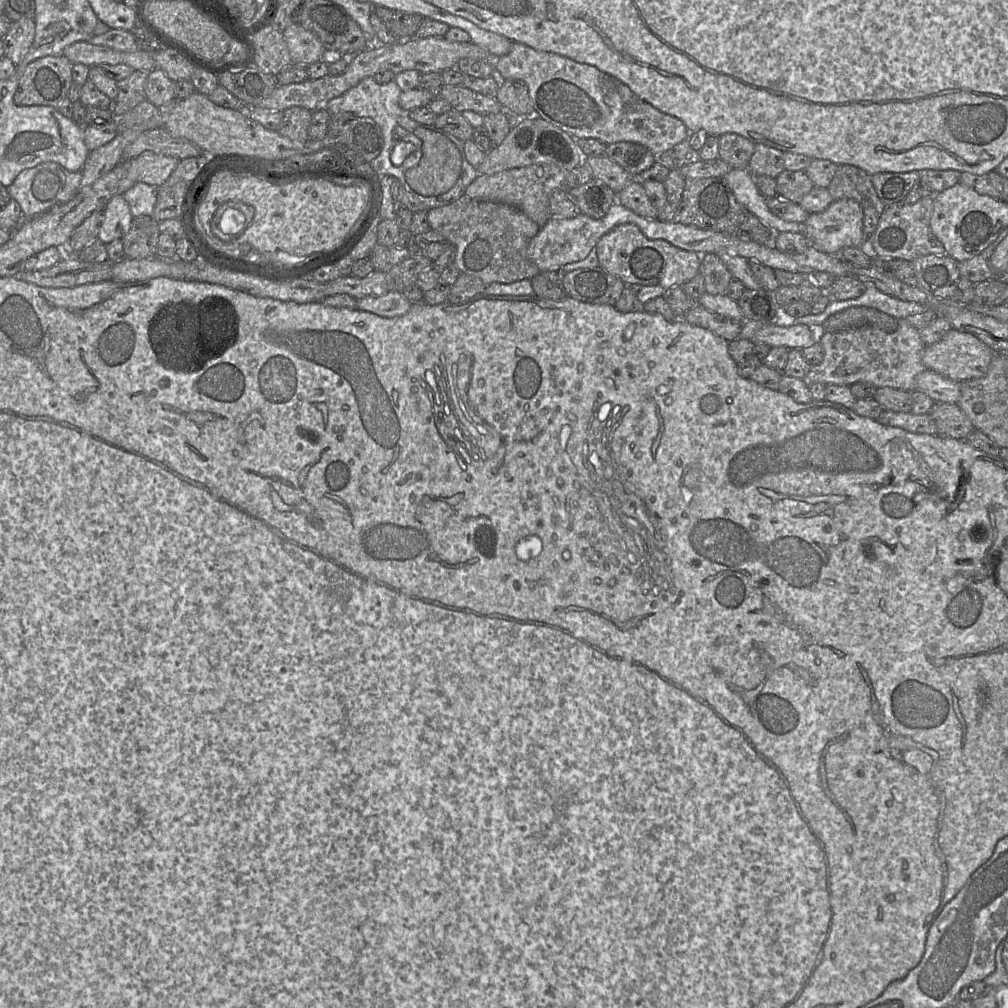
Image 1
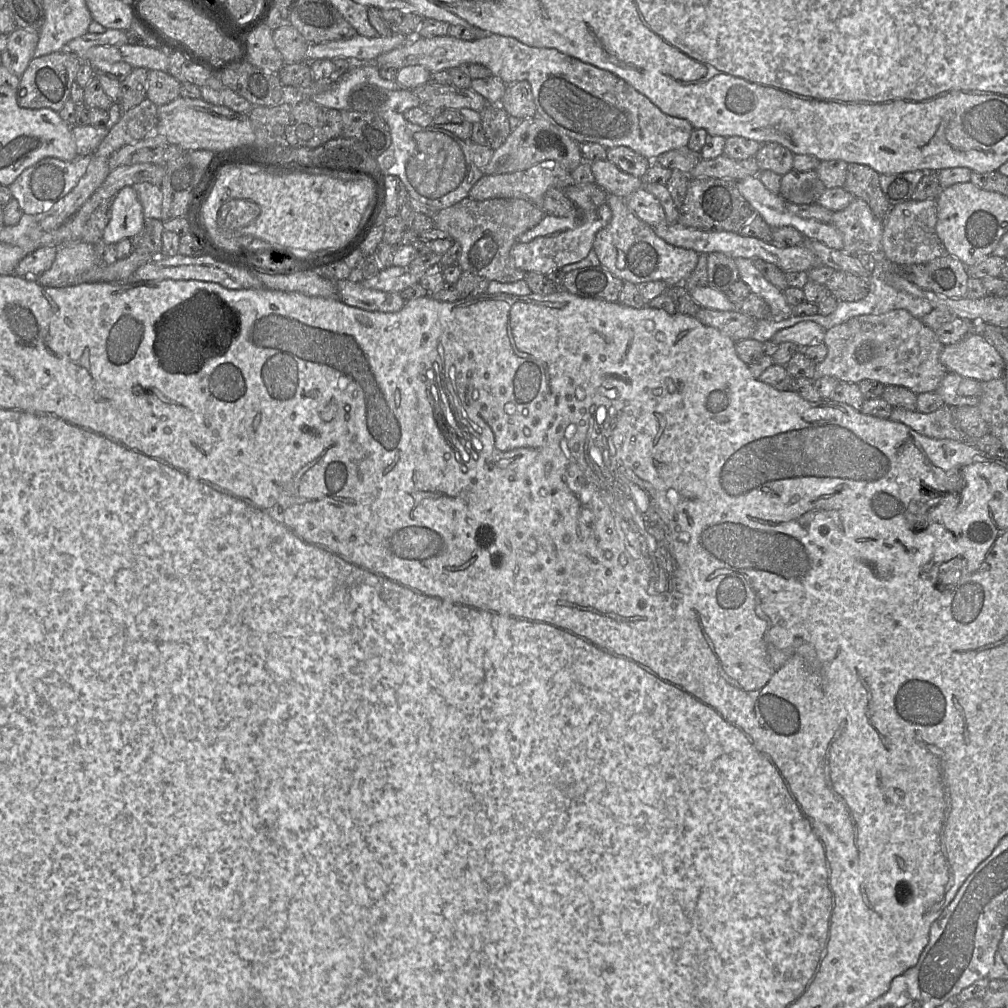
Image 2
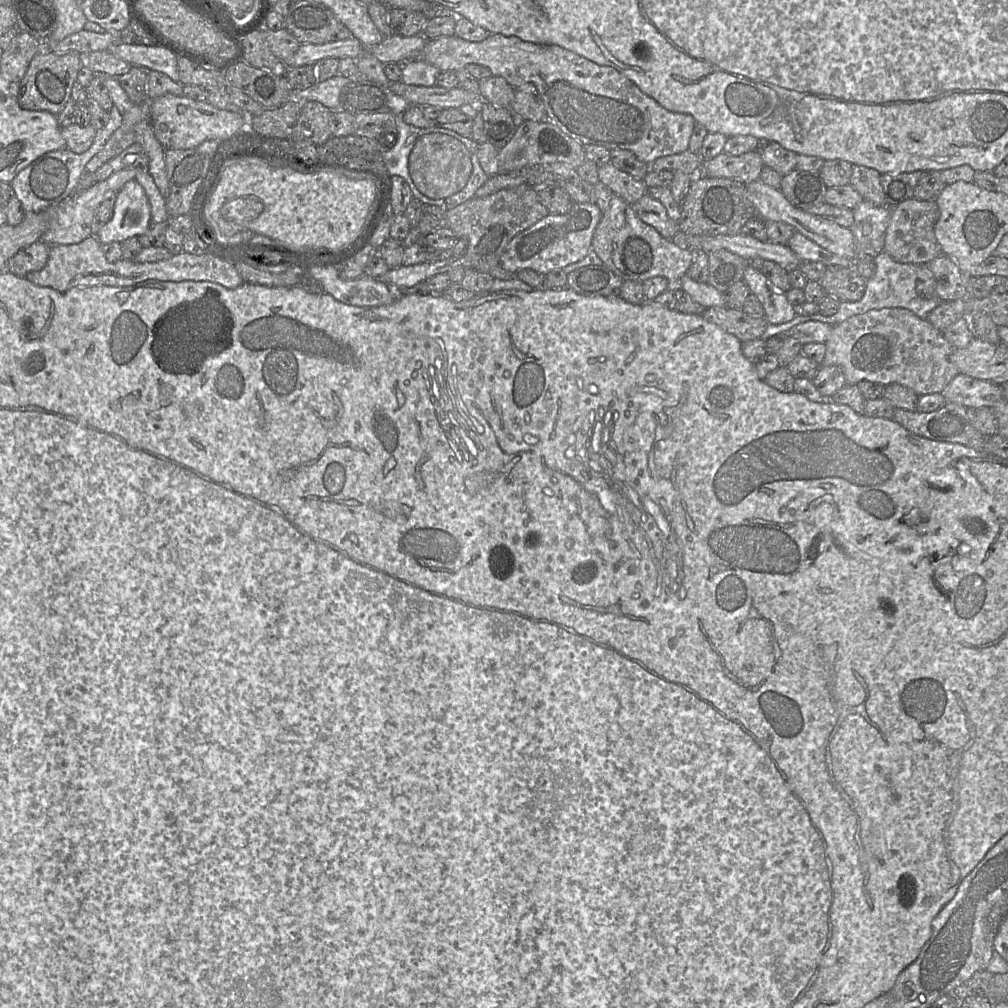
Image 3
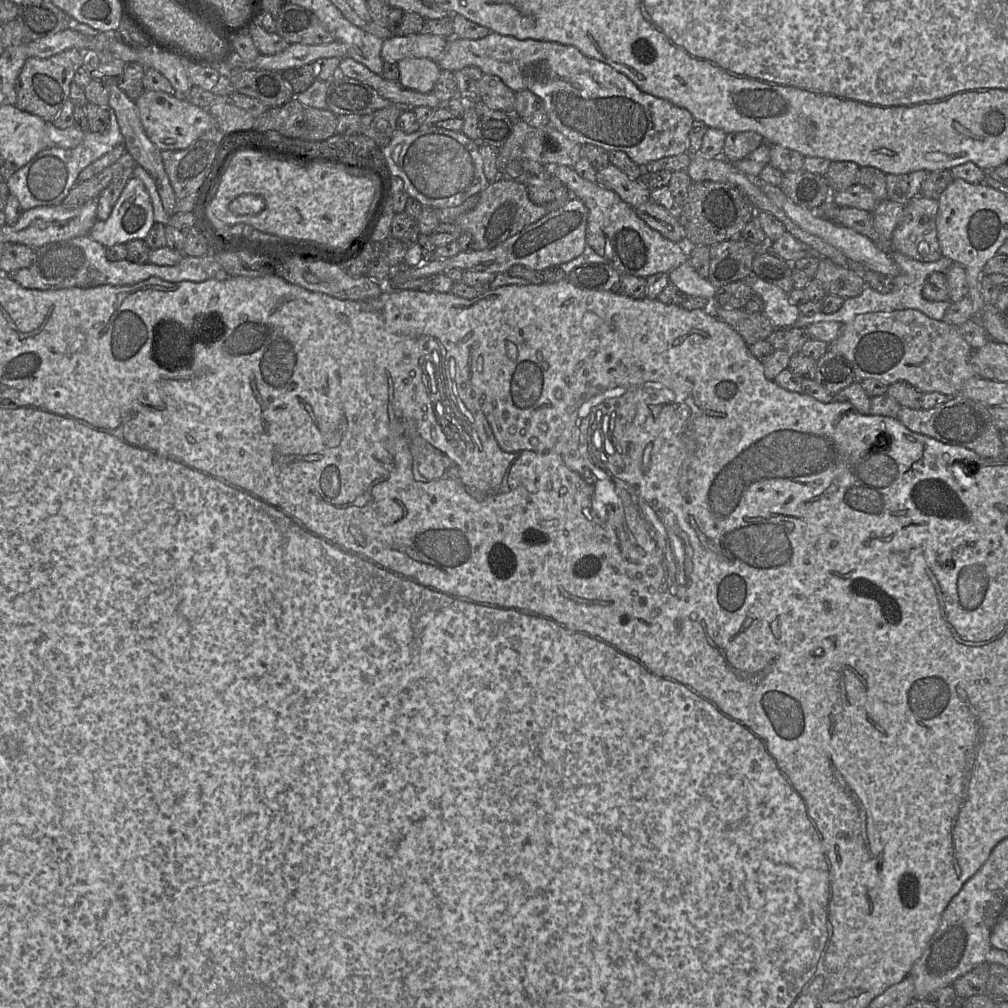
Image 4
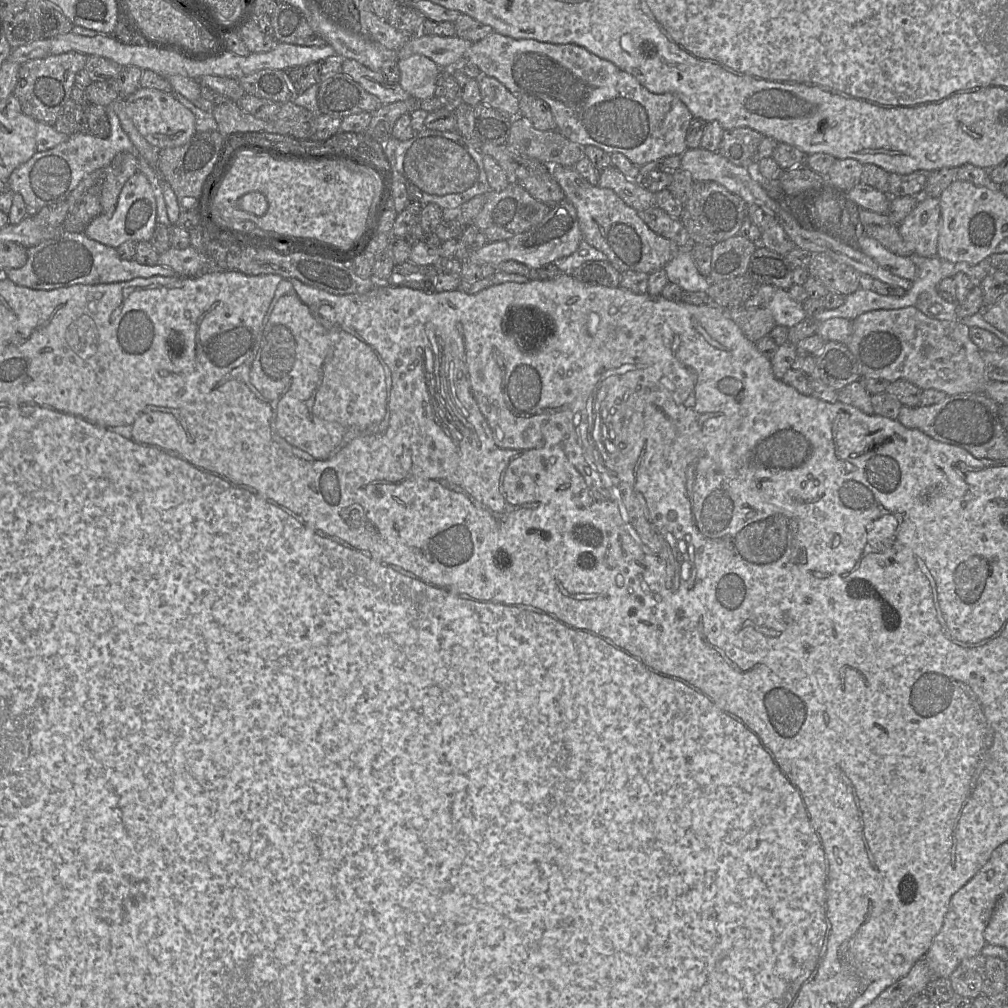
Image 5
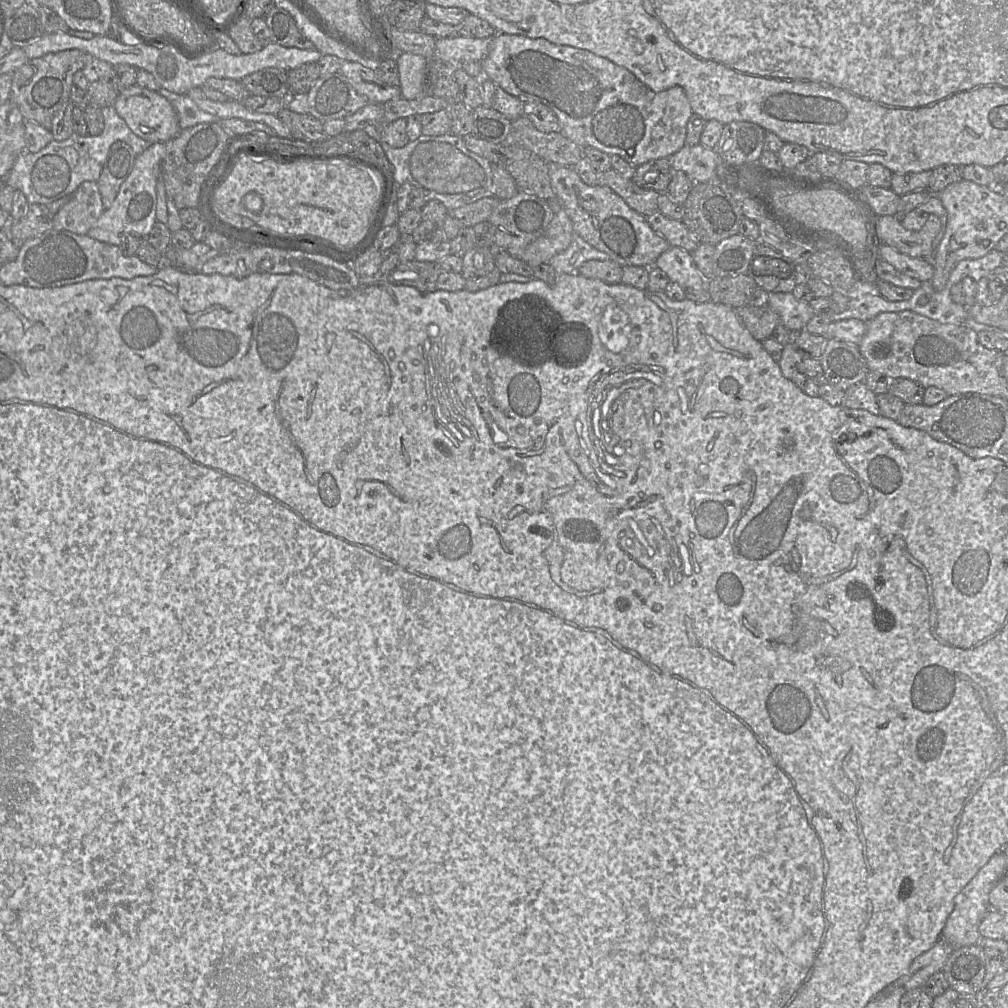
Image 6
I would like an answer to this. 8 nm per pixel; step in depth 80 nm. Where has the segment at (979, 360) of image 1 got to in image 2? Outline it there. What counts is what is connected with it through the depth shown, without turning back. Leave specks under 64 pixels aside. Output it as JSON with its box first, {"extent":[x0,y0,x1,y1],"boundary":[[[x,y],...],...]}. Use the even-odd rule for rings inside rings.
{"extent":[940,331,1004,382],"boundary":[[[971,331],[959,342],[944,346],[940,361],[949,372],[980,382],[1004,377],[1003,358],[978,332]]]}

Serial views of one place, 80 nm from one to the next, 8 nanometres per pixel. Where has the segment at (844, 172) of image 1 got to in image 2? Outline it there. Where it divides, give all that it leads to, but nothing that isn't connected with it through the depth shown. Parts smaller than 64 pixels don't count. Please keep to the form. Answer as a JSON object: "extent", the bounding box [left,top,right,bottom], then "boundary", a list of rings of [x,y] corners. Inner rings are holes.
{"extent":[843,163,891,223],"boundary":[[[848,163],[843,187],[856,198],[864,200],[873,214],[884,223],[891,207],[881,190],[879,176],[880,174],[868,165]]]}

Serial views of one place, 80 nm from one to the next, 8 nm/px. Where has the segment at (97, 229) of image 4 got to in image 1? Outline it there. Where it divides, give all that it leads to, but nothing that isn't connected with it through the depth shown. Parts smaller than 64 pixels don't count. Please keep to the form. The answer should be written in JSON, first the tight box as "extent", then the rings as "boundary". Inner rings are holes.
{"extent":[98,196,133,245],"boundary":[[[114,196],[104,208],[104,220],[98,239],[106,245],[115,239],[123,239],[128,234],[132,221],[133,216],[124,197]]]}

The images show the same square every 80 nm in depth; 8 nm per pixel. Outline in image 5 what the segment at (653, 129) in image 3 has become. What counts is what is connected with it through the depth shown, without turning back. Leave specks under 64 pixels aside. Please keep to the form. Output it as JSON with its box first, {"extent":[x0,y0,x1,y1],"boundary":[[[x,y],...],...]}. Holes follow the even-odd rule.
{"extent":[464,32,693,167],"boundary":[[[492,32],[485,38],[471,44],[464,56],[464,61],[475,64],[482,72],[482,75],[487,75],[496,78],[500,81],[511,93],[518,97],[529,95],[545,101],[553,114],[556,128],[565,138],[575,142],[583,147],[596,146],[601,148],[608,154],[618,152],[624,154],[632,163],[641,167],[649,162],[656,161],[669,156],[681,156],[687,149],[686,133],[693,118],[688,107],[674,94],[663,93],[654,94],[645,88],[631,74],[621,70],[612,62],[600,58],[599,56],[589,52],[586,48],[576,44],[554,44],[550,42],[542,42],[535,39],[515,39],[497,32]]]}

